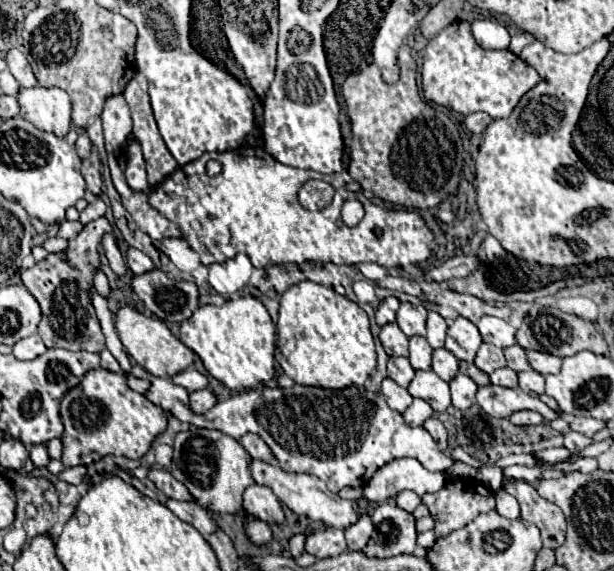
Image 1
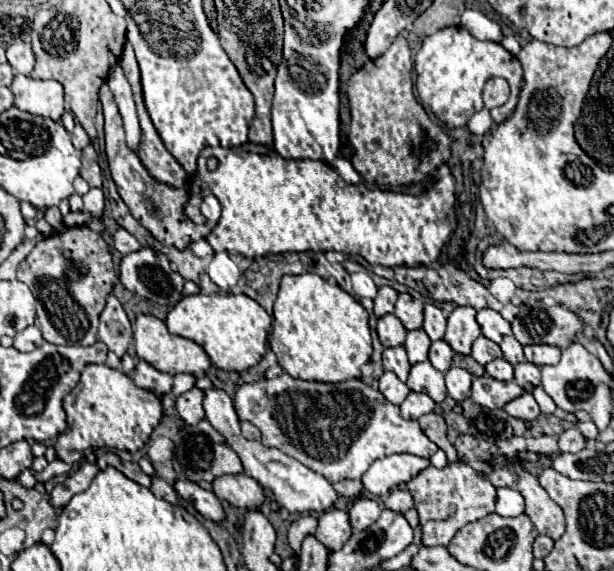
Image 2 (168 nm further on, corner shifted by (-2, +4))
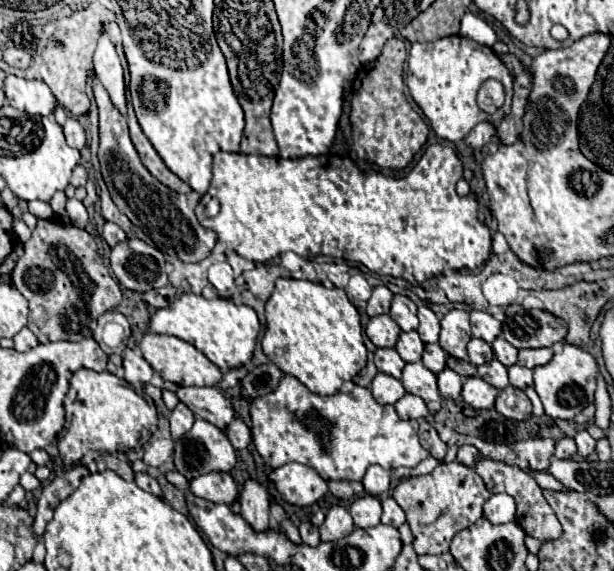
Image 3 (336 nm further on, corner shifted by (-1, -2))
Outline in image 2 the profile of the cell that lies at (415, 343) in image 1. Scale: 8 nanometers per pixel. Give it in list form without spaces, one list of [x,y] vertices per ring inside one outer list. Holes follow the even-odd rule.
[[[415,329],[407,333],[407,341],[405,341],[405,351],[409,355],[411,365],[419,363],[419,361],[427,361],[427,353],[431,347],[431,339],[427,337],[427,333],[423,329]]]

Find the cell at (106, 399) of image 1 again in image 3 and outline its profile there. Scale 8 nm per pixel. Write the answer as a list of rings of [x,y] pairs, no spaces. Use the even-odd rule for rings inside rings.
[[[78,369],[70,379],[64,409],[66,425],[58,435],[58,451],[64,465],[68,467],[78,463],[90,449],[106,453],[138,449],[150,439],[158,425],[156,407],[138,395],[124,379],[118,379],[110,371],[98,373],[92,369]]]

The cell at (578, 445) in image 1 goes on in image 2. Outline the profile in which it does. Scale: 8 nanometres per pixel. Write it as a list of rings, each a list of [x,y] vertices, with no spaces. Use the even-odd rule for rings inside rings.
[[[571,427],[561,433],[559,437],[559,451],[561,453],[577,453],[585,447],[585,437],[577,427]]]

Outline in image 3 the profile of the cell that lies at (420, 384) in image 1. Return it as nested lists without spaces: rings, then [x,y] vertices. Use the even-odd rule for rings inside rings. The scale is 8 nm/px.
[[[420,361],[418,363],[406,363],[404,369],[402,369],[400,381],[402,381],[402,385],[408,393],[424,399],[430,413],[440,411],[442,397],[440,397],[438,385],[436,385],[436,375],[432,371],[428,371]]]

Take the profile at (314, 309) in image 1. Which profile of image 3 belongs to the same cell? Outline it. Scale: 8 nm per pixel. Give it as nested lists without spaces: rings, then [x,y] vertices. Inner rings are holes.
[[[276,281],[274,293],[266,301],[266,331],[262,337],[262,351],[282,373],[294,375],[316,395],[332,395],[340,391],[344,381],[352,379],[366,367],[366,347],[362,343],[362,327],[356,307],[350,303],[344,289],[326,289],[324,285],[312,281]]]

